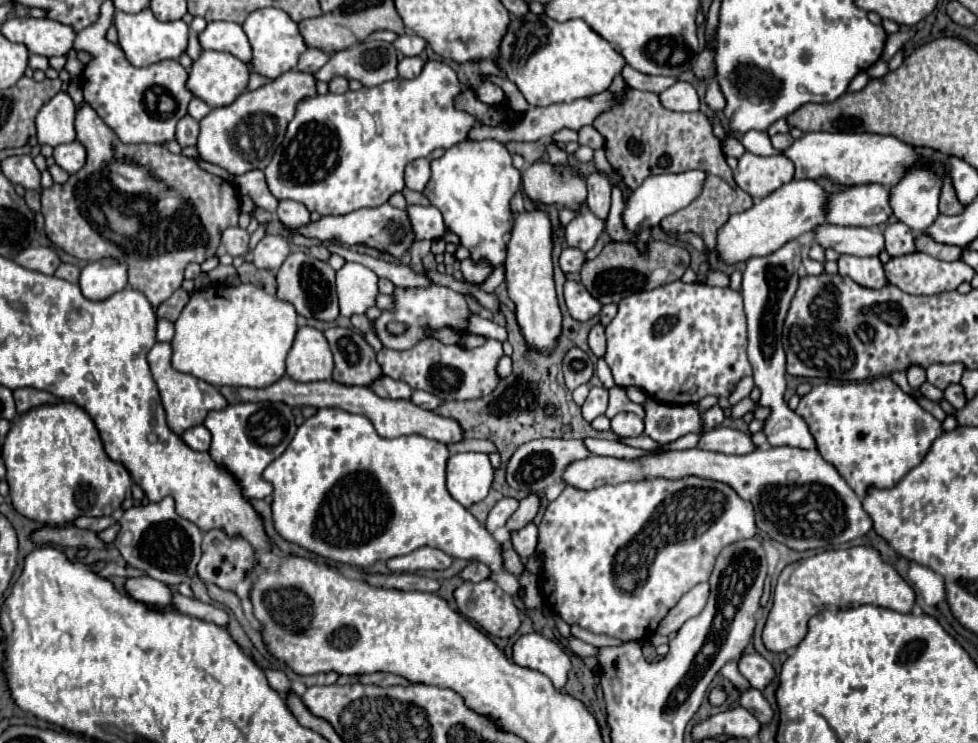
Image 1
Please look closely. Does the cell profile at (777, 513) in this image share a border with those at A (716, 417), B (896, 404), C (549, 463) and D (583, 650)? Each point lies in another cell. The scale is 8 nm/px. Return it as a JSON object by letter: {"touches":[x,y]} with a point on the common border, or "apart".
{"A":"apart","B":{"touches":[838,473]},"C":{"touches":[573,463]},"D":"apart"}

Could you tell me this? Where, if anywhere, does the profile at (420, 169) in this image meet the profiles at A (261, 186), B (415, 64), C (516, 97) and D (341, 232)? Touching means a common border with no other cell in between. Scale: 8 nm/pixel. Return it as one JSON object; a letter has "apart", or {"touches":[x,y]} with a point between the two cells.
{"A":"apart","B":"apart","C":"apart","D":"apart"}

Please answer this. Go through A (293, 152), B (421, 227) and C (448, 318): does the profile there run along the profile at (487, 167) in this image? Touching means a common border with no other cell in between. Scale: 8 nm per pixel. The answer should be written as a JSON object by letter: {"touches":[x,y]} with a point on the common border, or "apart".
{"A":{"touches":[456,143]},"B":{"touches":[441,214]},"C":"apart"}

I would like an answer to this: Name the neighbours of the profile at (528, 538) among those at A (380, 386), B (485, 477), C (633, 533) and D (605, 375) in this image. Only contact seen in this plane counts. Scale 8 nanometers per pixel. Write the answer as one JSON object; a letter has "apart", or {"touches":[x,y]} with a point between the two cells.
{"A":"apart","B":"apart","C":{"touches":[537,539]},"D":"apart"}

